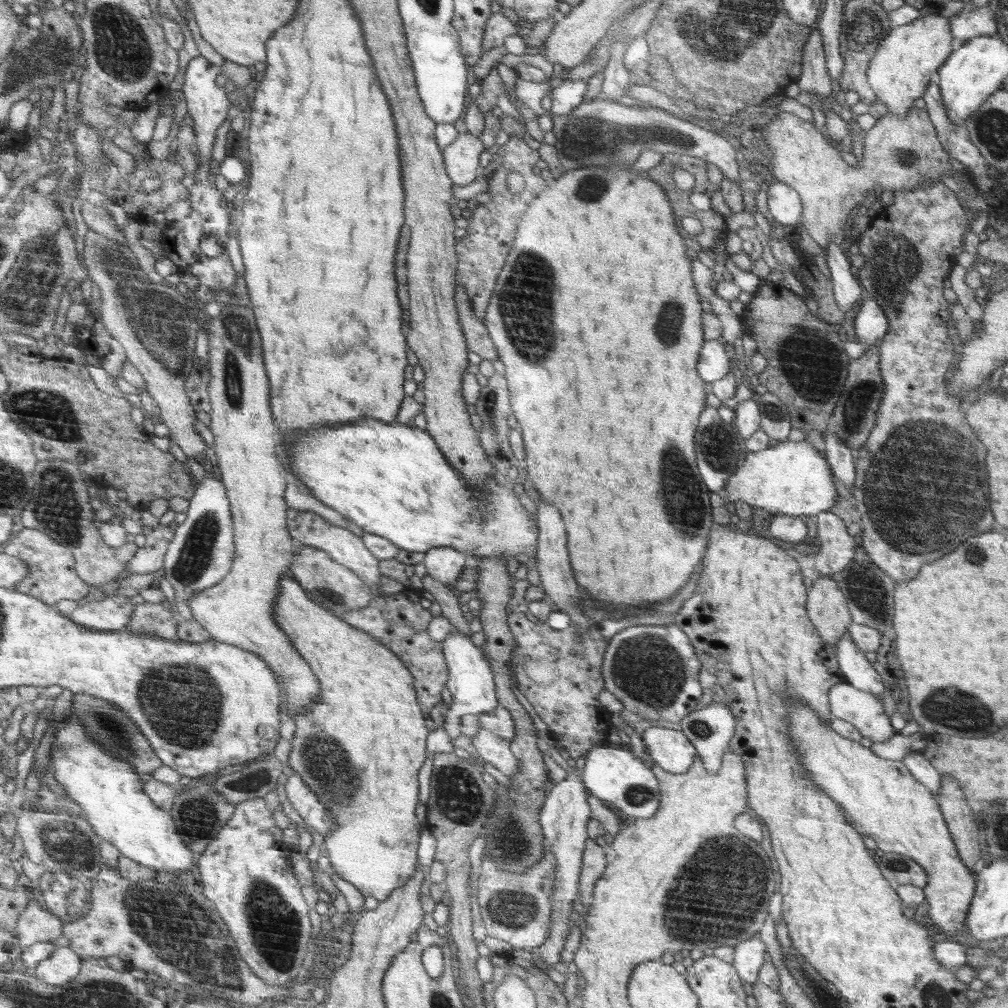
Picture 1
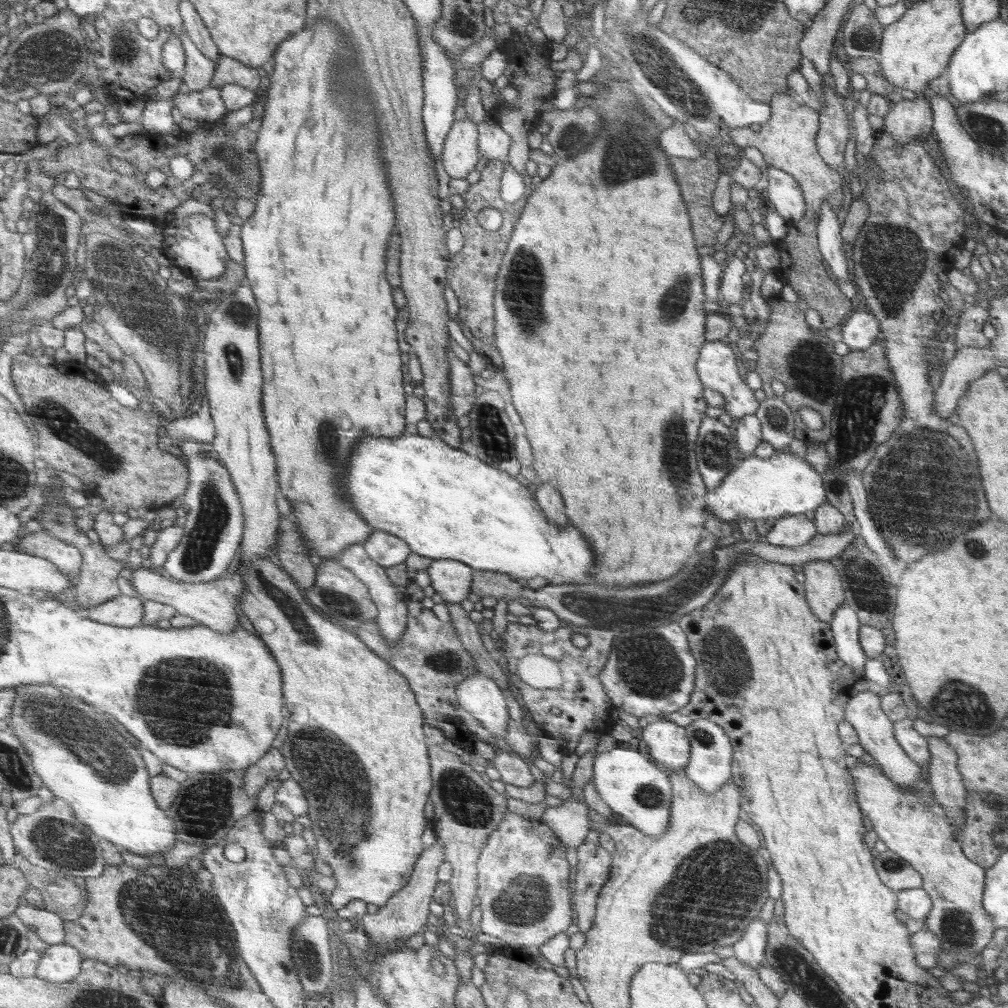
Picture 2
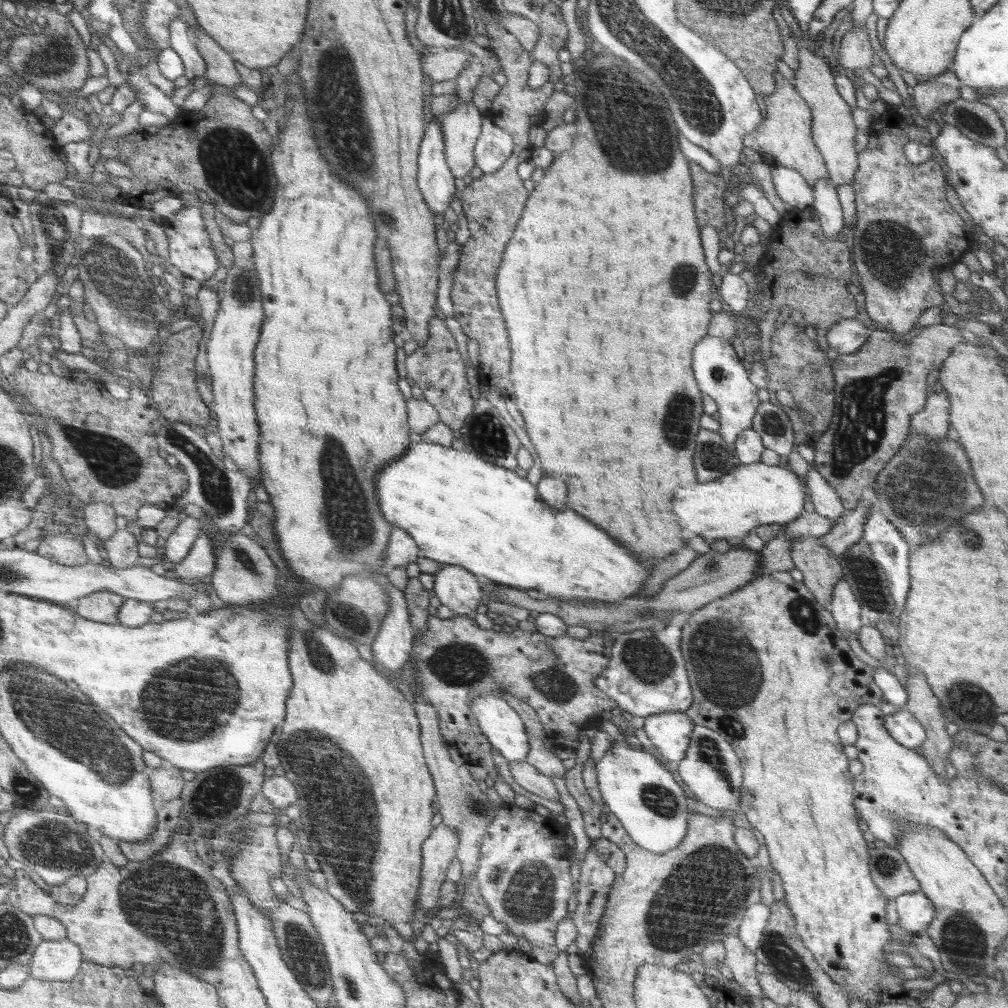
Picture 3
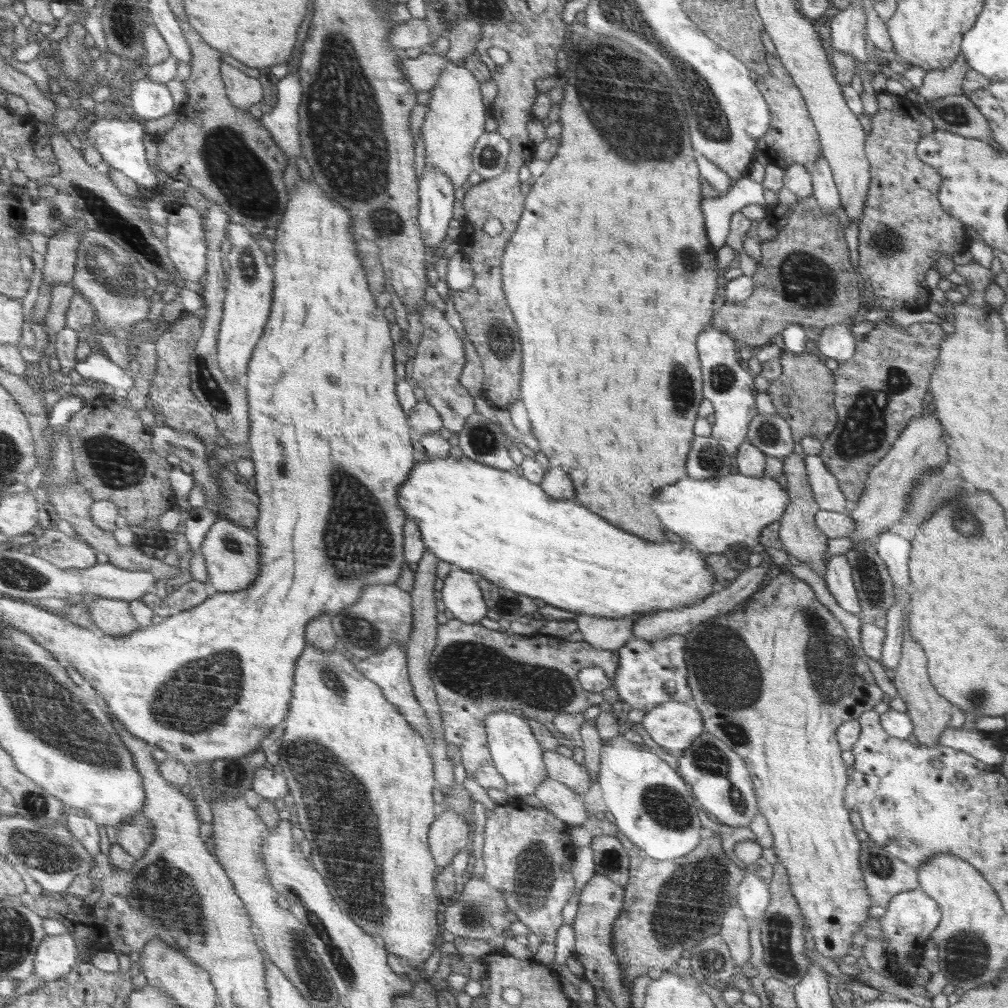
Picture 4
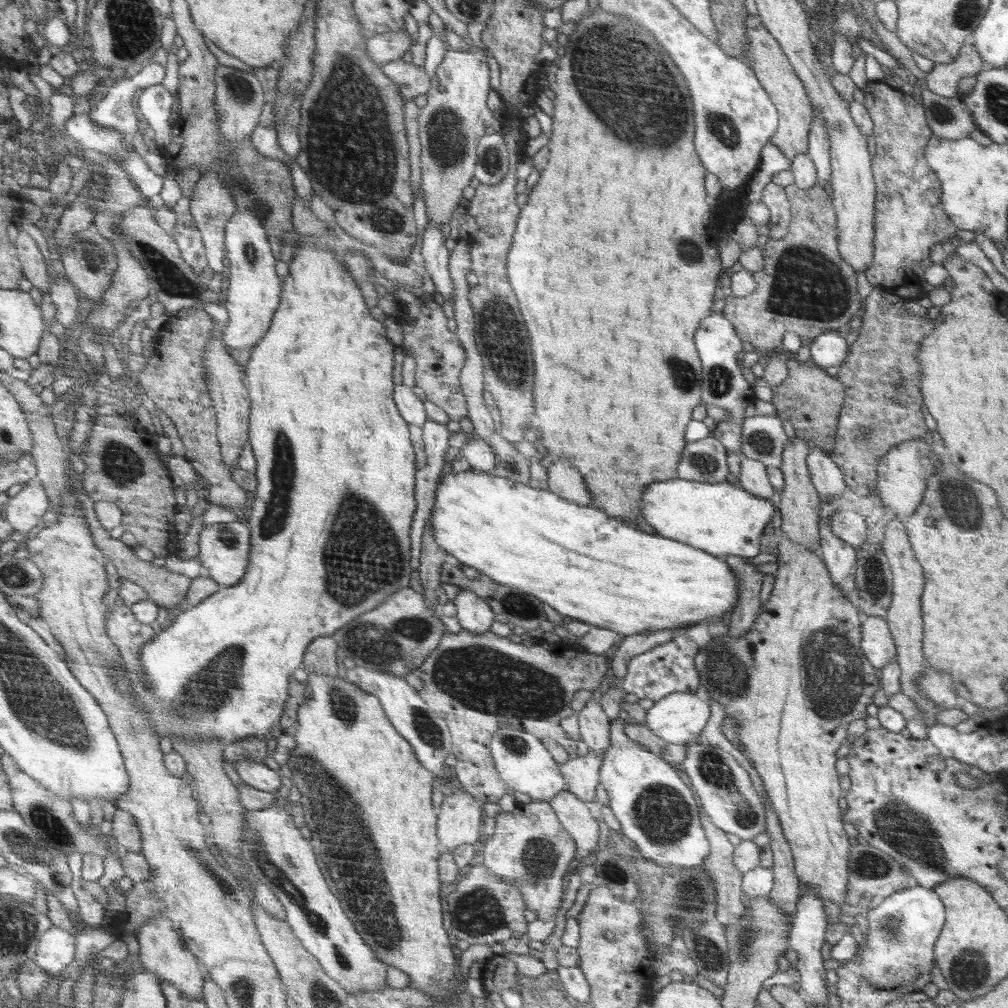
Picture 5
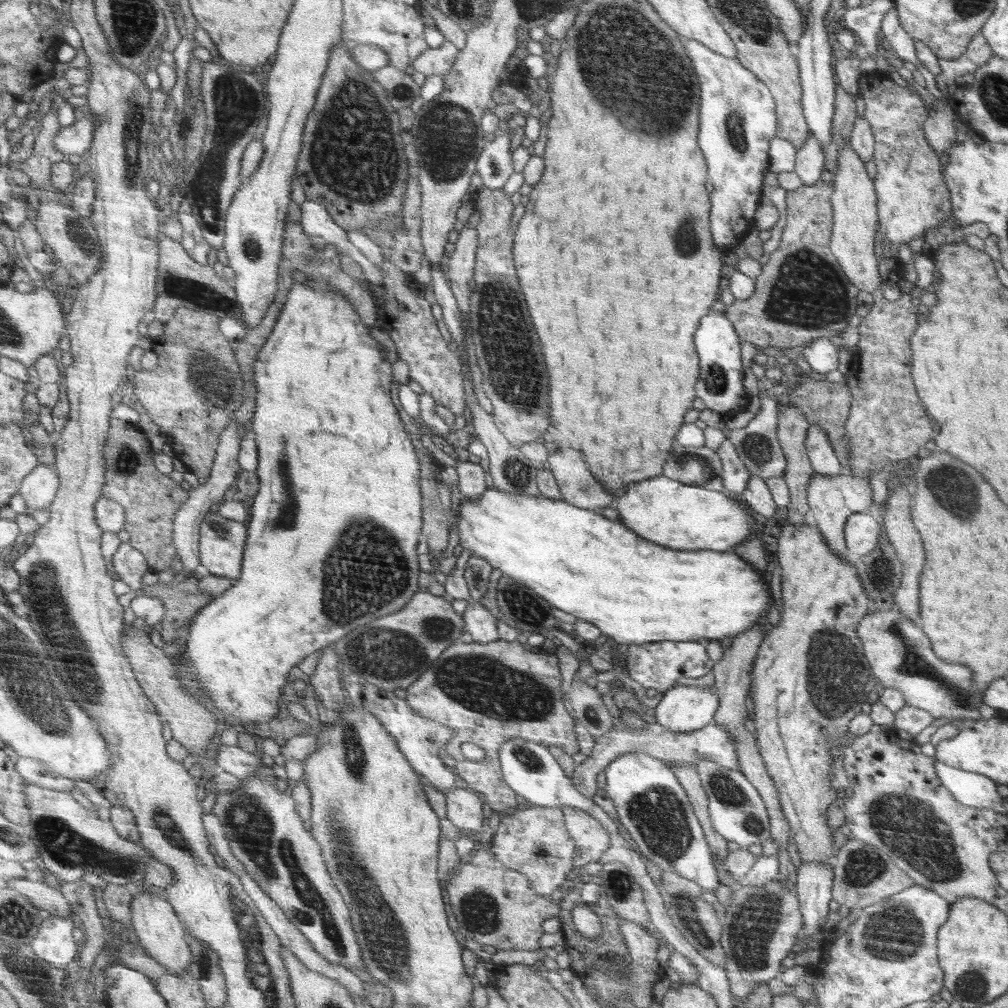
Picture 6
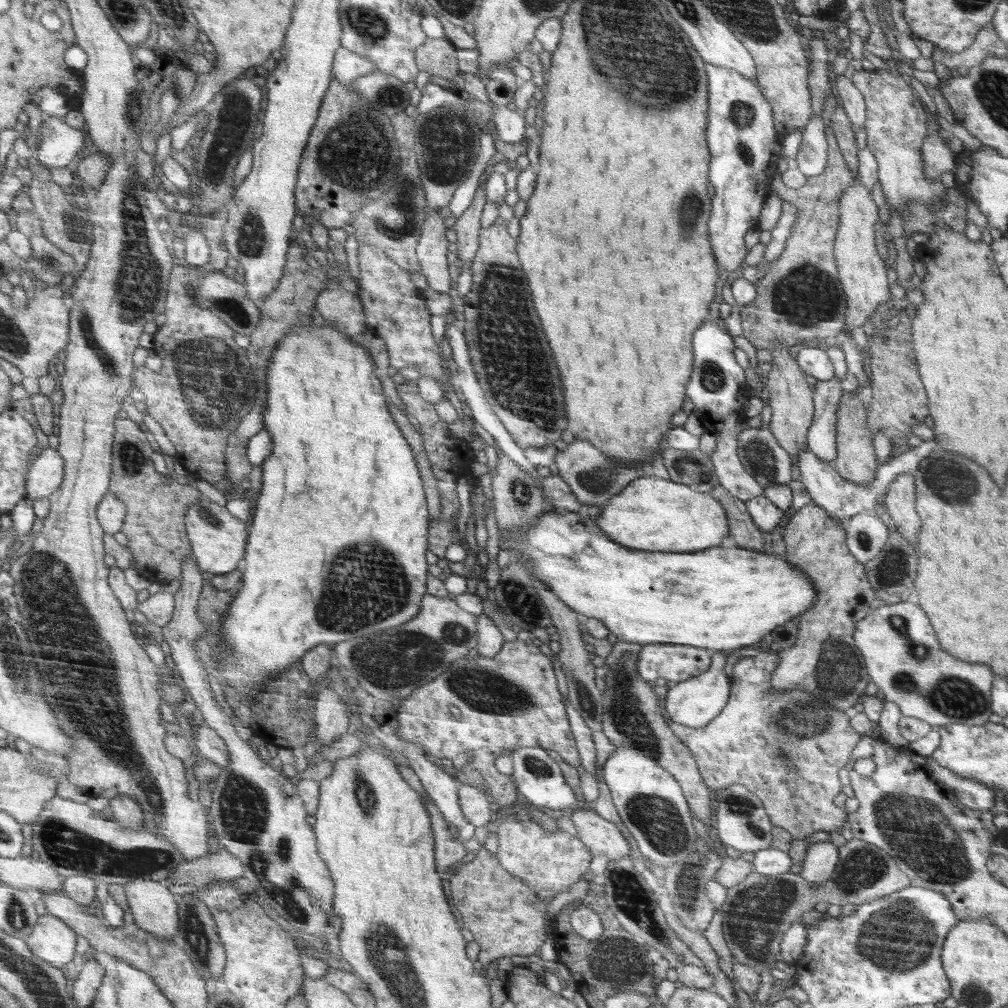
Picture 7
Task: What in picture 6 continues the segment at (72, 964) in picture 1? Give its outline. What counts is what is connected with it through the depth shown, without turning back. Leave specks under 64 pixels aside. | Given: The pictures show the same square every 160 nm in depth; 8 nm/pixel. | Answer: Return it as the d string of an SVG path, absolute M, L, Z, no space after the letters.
M50 916L41 924L41 929L28 946L54 968L65 970L76 958L78 946L72 938L72 930L77 926L76 916Z

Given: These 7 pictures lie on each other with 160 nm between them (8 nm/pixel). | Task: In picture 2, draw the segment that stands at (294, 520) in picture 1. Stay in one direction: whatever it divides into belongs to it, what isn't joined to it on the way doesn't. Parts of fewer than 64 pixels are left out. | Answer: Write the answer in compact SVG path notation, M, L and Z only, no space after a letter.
M360 542L358 544L351 544L345 552L337 556L337 558L334 558L334 561L340 563L343 567L349 568L368 586L373 604L377 606L376 623L380 626L384 637L386 637L389 642L400 640L405 632L405 628L408 626L408 602L406 602L406 598L404 598L405 594L398 592L396 585L389 579L385 568L369 556L364 544Z

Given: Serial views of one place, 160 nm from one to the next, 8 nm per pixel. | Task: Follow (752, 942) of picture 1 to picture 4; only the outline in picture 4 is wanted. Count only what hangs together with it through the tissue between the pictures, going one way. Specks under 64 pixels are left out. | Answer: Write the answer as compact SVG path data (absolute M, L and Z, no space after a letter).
M750 873L738 888L737 904L743 910L749 927L760 924L769 903L767 882Z

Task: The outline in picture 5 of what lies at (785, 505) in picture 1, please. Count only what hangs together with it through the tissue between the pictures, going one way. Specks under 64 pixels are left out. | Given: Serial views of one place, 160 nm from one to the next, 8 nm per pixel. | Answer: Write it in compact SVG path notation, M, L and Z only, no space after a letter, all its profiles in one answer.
M664 480L654 484L642 500L646 522L660 536L693 545L694 548L719 554L752 558L760 554L760 532L776 512L774 499L754 496L737 481L705 484L688 480Z

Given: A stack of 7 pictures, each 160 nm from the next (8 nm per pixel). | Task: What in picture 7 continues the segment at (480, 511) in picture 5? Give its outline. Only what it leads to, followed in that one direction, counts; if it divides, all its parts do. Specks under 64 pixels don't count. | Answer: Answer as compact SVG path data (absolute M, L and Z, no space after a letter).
M560 508L542 513L536 521L516 533L500 531L499 537L500 547L512 552L512 561L528 574L536 575L566 606L572 607L583 618L601 620L620 641L643 645L683 644L711 652L742 649L760 642L776 626L804 614L817 599L817 590L805 572L763 551L732 545L673 553L628 548L610 539L609 534L589 516Z

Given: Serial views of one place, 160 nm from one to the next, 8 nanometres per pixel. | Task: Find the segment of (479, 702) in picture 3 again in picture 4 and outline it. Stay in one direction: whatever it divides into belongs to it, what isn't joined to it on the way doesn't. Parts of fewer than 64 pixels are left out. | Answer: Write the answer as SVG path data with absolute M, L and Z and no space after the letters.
M507 710L494 711L485 718L485 727L488 729L489 752L493 757L493 764L497 771L505 777L509 790L516 797L535 794L537 788L549 778L545 765L544 750L534 738L526 718Z

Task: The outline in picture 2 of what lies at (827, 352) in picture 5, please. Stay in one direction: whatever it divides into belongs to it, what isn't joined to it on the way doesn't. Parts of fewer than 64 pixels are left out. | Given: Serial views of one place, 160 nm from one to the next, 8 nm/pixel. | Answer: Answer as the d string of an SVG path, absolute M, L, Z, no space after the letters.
M867 308L854 311L844 320L842 342L847 344L851 351L862 350L875 343L880 331L878 318Z

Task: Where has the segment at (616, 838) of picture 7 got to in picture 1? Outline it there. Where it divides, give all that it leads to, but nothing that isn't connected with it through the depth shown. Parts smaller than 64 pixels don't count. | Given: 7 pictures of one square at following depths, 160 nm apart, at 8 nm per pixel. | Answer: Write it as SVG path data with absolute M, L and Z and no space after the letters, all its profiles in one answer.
M479 729L472 738L472 744L479 756L498 768L502 774L514 776L517 773L517 760L506 740L488 730Z

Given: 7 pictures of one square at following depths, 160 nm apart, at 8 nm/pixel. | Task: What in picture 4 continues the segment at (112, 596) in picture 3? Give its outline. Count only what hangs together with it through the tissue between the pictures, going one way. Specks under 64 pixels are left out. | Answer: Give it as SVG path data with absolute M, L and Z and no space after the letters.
M90 597L86 605L95 626L110 636L124 636L142 627L134 620L126 600Z

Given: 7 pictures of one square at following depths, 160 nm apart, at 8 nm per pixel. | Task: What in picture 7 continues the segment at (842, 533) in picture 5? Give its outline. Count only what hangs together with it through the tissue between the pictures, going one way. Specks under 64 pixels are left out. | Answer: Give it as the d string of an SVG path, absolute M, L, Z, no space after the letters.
M871 512L852 516L844 528L849 551L863 565L879 555L889 535L882 518Z

